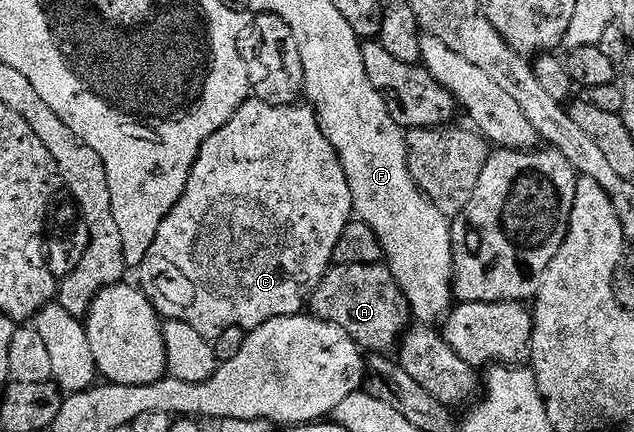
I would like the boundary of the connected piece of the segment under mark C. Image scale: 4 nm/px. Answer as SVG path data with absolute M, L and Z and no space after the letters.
M250 98L218 132L211 134L211 138L203 142L179 202L171 210L171 214L163 218L163 226L159 226L159 234L155 234L155 242L147 258L141 263L139 287L165 320L183 322L191 326L191 330L199 330L199 334L207 338L219 337L229 327L252 330L263 326L271 318L299 316L306 311L310 296L322 278L328 274L333 264L335 246L339 246L339 238L343 238L343 230L354 216L347 174L343 170L337 151L331 146L331 142L327 142L312 108L300 103L271 106L262 100Z

